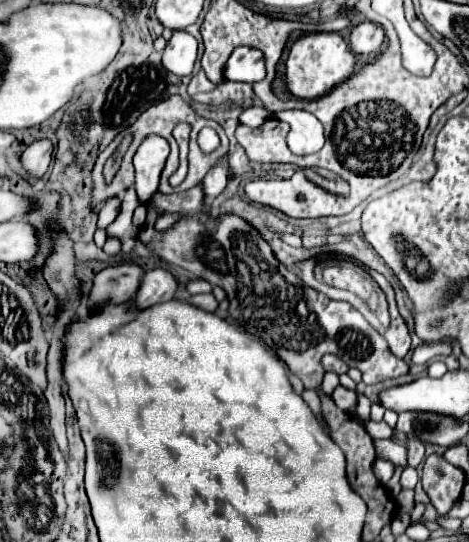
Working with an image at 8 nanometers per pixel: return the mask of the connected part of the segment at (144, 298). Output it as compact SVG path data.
M155 268L145 272L141 280L141 288L135 296L135 302L137 302L137 308L149 308L153 304L173 300L175 292L177 292L175 276L163 268Z

